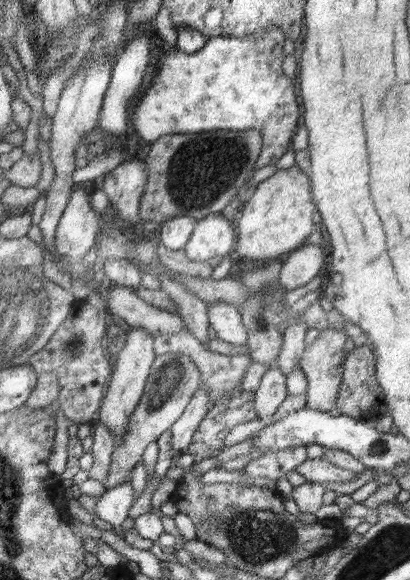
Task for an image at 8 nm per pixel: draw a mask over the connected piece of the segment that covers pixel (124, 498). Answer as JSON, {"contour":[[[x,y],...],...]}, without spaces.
{"contour":[[[126,482],[108,489],[96,501],[94,515],[100,520],[111,524],[116,535],[122,535],[122,524],[128,518],[128,511],[134,504],[134,488],[131,482]]]}

